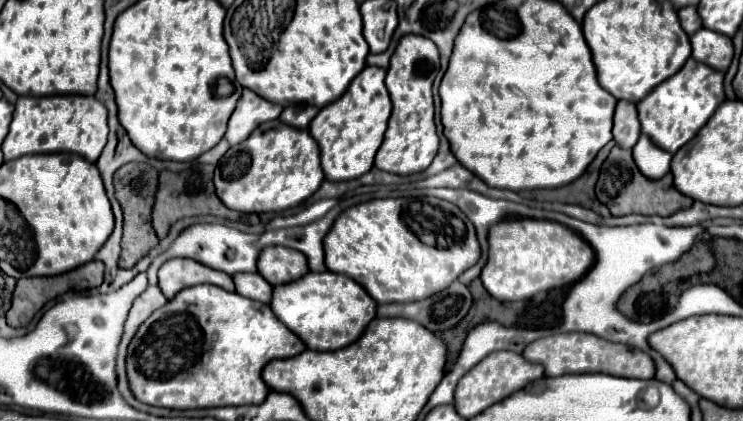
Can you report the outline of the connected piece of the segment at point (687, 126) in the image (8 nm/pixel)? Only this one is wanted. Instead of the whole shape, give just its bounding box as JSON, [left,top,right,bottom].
[637,58,725,154]

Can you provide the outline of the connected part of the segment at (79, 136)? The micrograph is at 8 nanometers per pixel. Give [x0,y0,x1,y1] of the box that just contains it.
[1,96,107,162]

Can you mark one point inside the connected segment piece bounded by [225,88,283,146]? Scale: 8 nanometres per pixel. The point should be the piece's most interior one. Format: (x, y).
(252, 110)

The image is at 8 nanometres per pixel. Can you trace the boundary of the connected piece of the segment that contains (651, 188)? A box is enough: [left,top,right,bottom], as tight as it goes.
[597,146,693,216]

